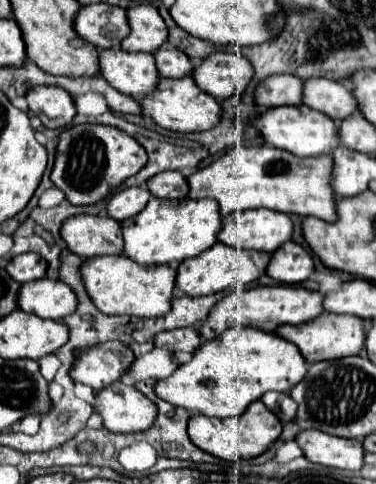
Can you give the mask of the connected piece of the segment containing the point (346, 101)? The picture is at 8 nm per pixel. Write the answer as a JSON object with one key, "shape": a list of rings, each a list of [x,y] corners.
{"shape":[[[328,78],[304,80],[304,104],[332,120],[342,120],[356,112],[356,100],[350,90]]]}

